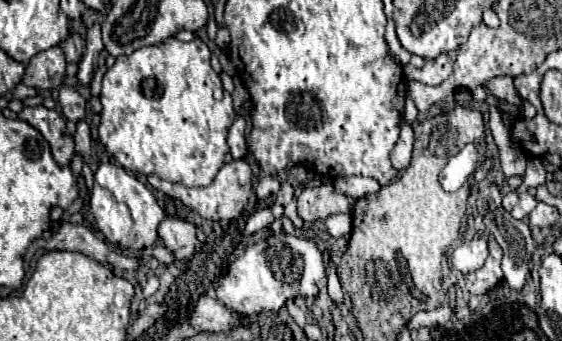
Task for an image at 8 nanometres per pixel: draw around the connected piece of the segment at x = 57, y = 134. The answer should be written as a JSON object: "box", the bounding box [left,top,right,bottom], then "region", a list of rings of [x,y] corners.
{"box":[18,107,74,167],"region":[[[24,107],[18,117],[28,121],[34,129],[38,129],[48,141],[54,161],[60,167],[68,167],[74,157],[74,139],[66,131],[66,121],[54,111],[46,107]]]}

